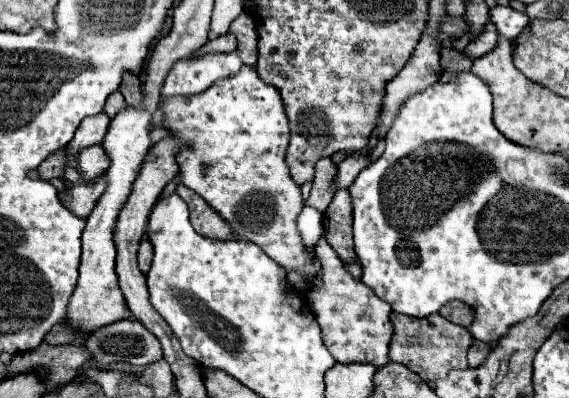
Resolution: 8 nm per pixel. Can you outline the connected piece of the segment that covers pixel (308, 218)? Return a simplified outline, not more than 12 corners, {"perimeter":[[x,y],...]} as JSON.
{"perimeter":[[304,207],[298,229],[310,249],[324,235],[322,213]]}

